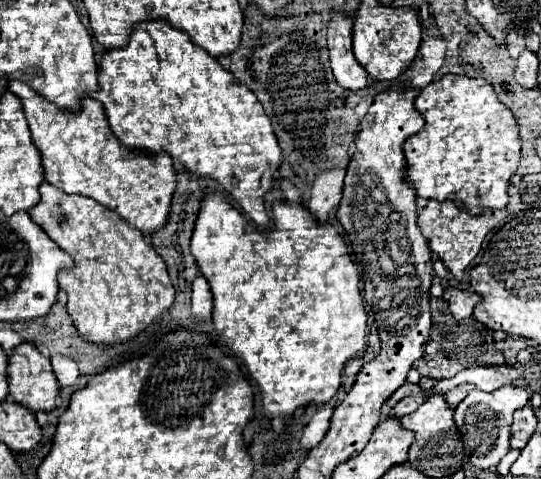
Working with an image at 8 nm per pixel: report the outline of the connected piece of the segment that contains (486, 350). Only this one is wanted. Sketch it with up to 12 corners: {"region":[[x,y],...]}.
{"region":[[431,298],[431,340],[415,368],[443,380],[505,364],[493,332]]}

